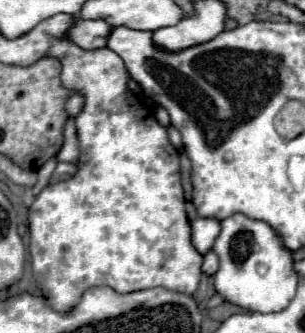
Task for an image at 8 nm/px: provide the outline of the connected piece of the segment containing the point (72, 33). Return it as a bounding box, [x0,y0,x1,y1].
[69,19,113,49]

